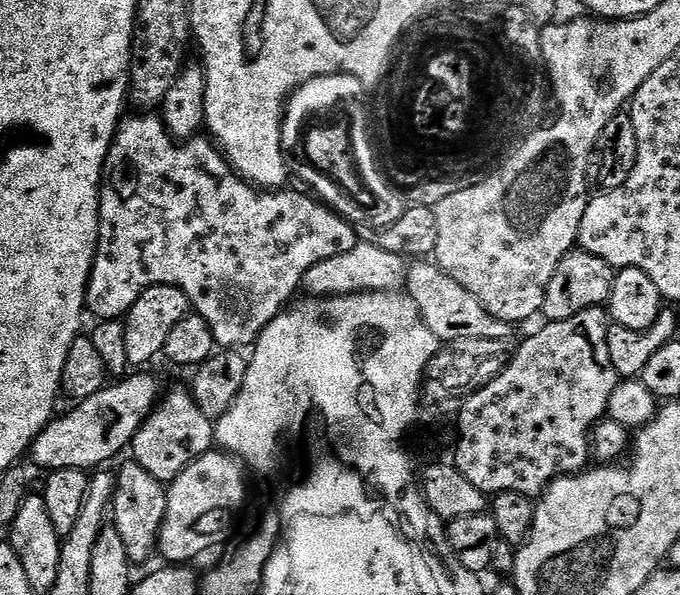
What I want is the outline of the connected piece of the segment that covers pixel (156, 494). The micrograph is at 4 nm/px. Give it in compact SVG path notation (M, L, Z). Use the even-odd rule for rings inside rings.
M135 462L127 463L121 466L120 472L115 473L116 492L112 495L110 520L122 538L129 561L137 566L143 560L150 559L152 552L154 556L157 551L168 493L165 485L158 478L146 474L142 466L138 466Z

